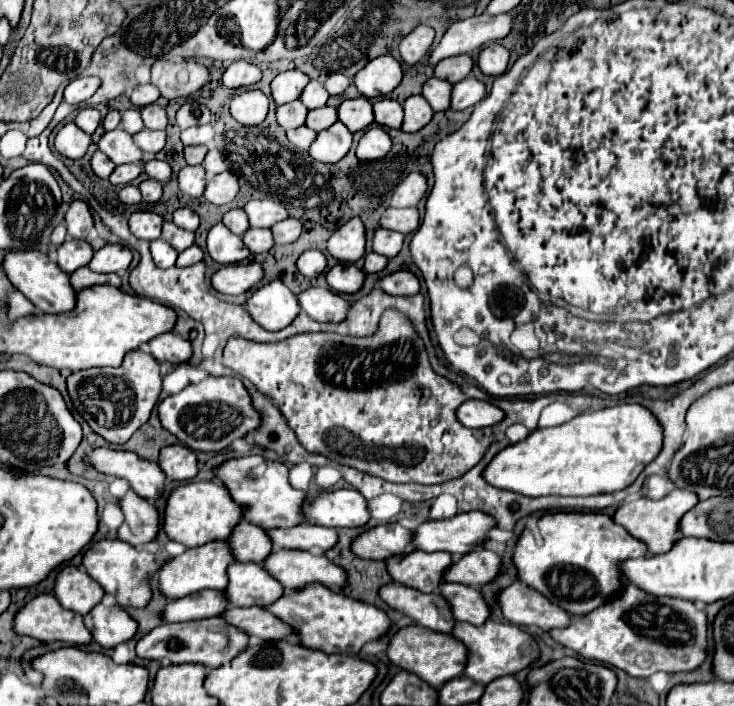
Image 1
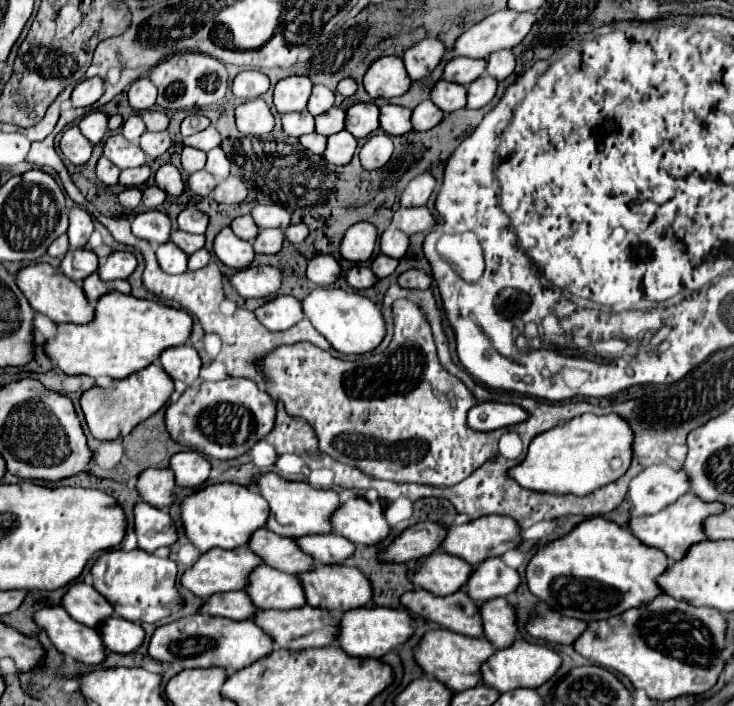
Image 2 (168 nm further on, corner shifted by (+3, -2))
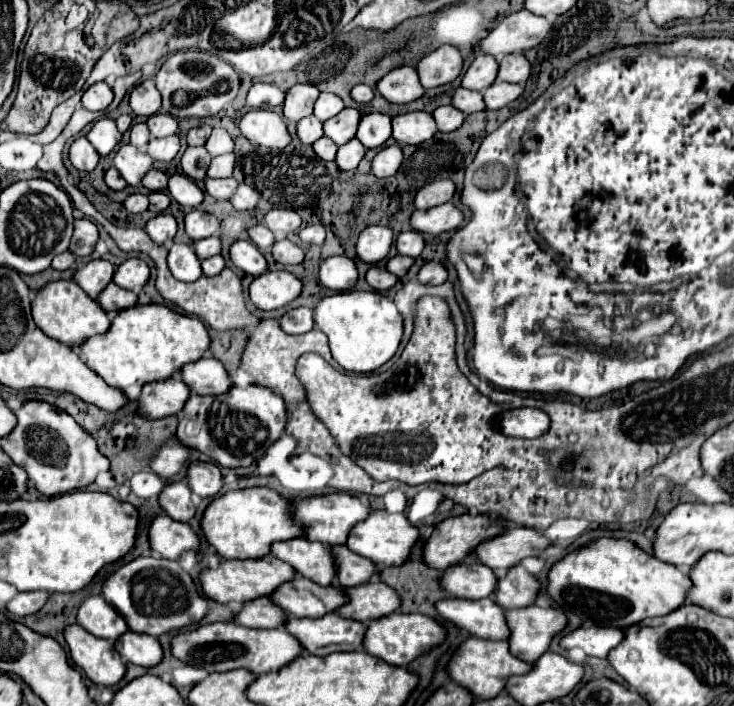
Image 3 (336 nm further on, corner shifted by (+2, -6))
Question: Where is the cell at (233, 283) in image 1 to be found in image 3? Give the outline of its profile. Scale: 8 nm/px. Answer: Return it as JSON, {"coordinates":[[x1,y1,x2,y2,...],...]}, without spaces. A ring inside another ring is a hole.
{"coordinates":[[266,271,250,285,250,299,258,309,272,311,286,307,302,293,302,281,290,271]]}

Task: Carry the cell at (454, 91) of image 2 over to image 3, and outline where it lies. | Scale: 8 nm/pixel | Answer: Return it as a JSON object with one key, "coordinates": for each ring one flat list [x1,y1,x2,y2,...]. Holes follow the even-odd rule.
{"coordinates":[[464,87,456,89,452,105,454,105,456,109,464,111,466,115,470,115,470,113,478,113,478,111,486,111,486,103,484,103,482,93,478,93,478,91,470,91,470,89,464,89]]}

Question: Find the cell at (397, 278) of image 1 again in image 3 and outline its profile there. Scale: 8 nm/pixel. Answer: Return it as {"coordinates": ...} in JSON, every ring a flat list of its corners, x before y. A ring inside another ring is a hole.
{"coordinates":[[428,261,418,273,418,281,422,285,440,285,446,279,448,279,448,267,440,261]]}

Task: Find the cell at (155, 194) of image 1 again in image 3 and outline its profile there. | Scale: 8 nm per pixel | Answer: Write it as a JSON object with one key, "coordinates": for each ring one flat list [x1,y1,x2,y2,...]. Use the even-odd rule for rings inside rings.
{"coordinates":[[152,191,148,197,150,197,150,211,152,213,162,213,170,205,170,195,164,191]]}

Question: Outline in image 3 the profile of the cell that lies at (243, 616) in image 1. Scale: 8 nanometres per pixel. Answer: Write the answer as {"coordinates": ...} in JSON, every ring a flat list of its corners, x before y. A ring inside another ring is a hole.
{"coordinates":[[328,613,320,619,296,619,290,617,286,621,286,631,290,631,300,643,304,645,304,651,310,655,330,655,334,651,356,651,362,647,366,625,358,623,354,619,344,619,338,613]]}

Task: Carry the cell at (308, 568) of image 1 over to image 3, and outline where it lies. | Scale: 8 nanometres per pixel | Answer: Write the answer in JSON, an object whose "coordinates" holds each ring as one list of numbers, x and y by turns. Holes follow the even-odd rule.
{"coordinates":[[380,579,346,589,346,593,352,599,336,611,346,619,370,623,372,619,380,619,398,611,398,593,394,593,394,589,390,589]]}

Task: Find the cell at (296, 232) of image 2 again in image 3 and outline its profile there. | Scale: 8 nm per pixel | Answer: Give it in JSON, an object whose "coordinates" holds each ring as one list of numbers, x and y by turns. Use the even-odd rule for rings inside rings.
{"coordinates":[[310,225,300,229,300,239,308,245,322,245,326,239,326,229,322,225]]}

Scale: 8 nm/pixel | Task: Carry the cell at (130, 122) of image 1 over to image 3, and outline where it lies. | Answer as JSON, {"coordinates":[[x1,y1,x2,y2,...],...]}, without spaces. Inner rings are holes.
{"coordinates":[[136,123,132,129,130,129,130,143,134,147,146,147,148,141,150,141,150,131,148,131,148,125,146,123]]}

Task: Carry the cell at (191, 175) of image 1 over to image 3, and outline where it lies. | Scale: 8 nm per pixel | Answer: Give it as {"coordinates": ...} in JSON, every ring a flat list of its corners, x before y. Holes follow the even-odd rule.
{"coordinates":[[234,177,230,179,204,179,206,183,206,193,216,197,216,199,230,199,238,187,238,181]]}

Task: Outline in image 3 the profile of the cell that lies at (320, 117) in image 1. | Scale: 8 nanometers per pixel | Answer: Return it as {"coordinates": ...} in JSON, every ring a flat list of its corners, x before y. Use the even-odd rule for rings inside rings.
{"coordinates":[[342,109,336,117,324,123,324,135,330,137,336,145,344,145,356,137,360,119,362,113,358,109]]}

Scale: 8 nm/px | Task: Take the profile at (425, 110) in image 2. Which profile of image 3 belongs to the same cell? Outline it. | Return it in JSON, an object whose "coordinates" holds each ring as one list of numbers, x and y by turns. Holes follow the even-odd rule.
{"coordinates":[[454,105,438,107,432,115,434,115,434,121,438,123,438,127,440,127,442,133,456,131,466,121,466,115,462,111,458,111,458,109,454,109]]}

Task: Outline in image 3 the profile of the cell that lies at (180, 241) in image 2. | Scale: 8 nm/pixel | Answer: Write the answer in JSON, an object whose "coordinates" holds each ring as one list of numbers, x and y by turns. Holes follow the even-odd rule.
{"coordinates":[[212,235,212,237,206,237,206,239,200,239,194,243,194,251,200,259,208,259,208,257,214,257,214,255,220,255,222,253,222,243,220,243,220,237,218,235]]}

